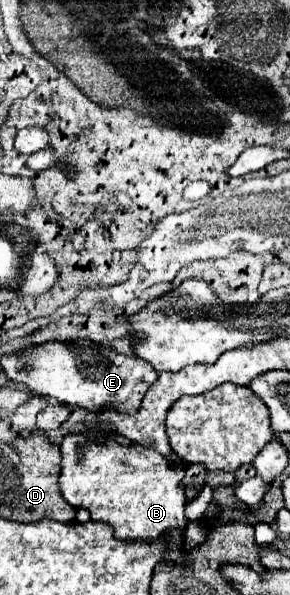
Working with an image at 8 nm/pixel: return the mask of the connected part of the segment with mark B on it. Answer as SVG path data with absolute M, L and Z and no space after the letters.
M66 434L60 442L60 494L74 508L90 512L92 520L106 522L114 528L118 540L158 540L168 532L174 532L170 550L164 560L182 560L184 548L176 534L184 524L186 496L184 496L184 472L186 466L180 458L164 456L152 446L128 444L108 436L104 442L92 440L84 434Z

